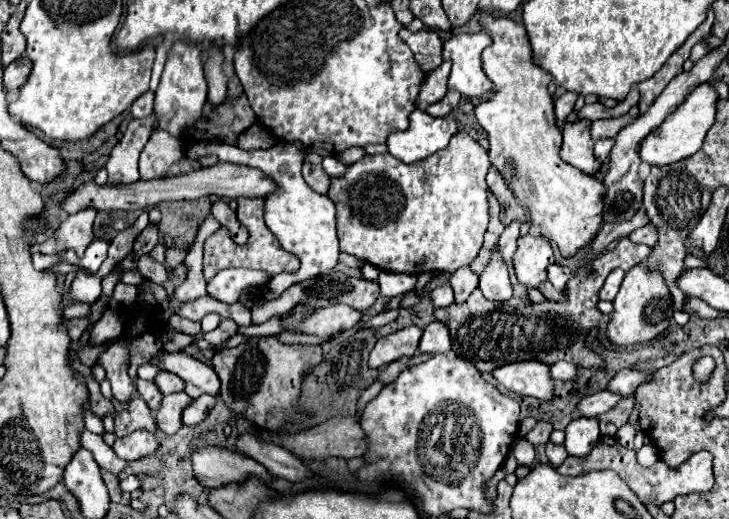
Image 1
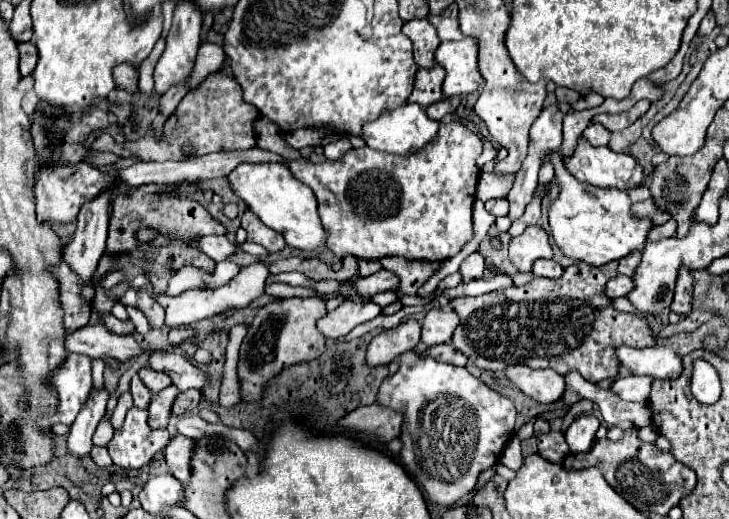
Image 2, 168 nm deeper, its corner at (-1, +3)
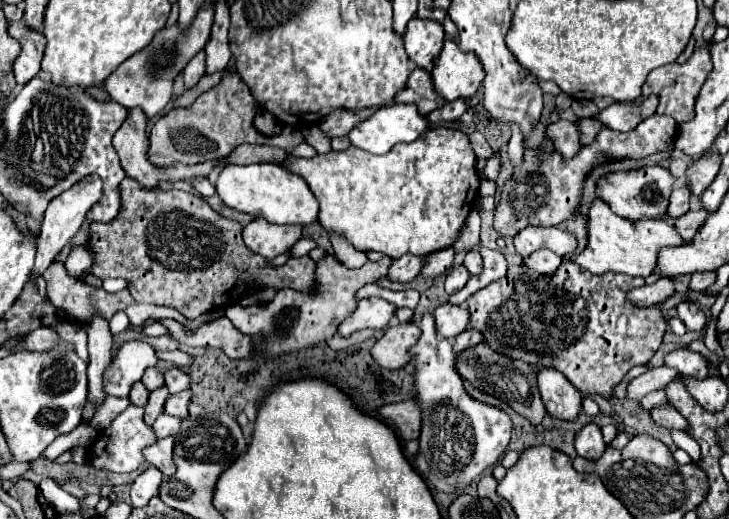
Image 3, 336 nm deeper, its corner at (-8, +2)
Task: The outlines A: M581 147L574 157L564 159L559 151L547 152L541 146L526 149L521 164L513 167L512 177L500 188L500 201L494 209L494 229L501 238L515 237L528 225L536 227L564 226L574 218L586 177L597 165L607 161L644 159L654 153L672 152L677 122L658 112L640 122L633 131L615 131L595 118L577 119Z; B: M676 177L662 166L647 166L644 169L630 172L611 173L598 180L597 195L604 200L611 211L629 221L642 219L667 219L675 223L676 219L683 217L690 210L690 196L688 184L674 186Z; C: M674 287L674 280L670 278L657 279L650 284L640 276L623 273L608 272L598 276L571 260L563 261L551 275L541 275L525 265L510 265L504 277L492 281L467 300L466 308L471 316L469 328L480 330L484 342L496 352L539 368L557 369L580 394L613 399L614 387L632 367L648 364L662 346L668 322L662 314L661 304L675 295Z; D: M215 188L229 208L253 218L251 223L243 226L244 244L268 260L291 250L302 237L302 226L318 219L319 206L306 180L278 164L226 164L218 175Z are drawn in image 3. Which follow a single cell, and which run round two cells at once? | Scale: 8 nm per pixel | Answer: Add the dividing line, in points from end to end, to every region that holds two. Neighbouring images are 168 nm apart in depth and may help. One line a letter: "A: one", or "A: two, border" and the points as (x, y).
A: two, border (603, 125), (590, 142), (581, 144)
B: two, border (673, 185), (669, 202), (666, 218)
C: two, border (646, 283), (632, 288), (626, 294), (627, 299), (637, 306), (660, 306)
D: two, border (253, 218), (262, 217), (276, 223), (299, 224), (301, 226)

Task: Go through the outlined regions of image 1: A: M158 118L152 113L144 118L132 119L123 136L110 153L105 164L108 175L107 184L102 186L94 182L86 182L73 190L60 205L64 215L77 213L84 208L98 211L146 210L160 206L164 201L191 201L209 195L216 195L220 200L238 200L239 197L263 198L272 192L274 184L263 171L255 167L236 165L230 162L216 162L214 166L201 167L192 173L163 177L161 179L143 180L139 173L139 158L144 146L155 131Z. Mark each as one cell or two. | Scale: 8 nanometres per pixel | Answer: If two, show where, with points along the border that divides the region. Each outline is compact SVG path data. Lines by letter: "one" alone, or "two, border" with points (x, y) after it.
A: two, border (140, 179), (131, 183), (107, 184)

